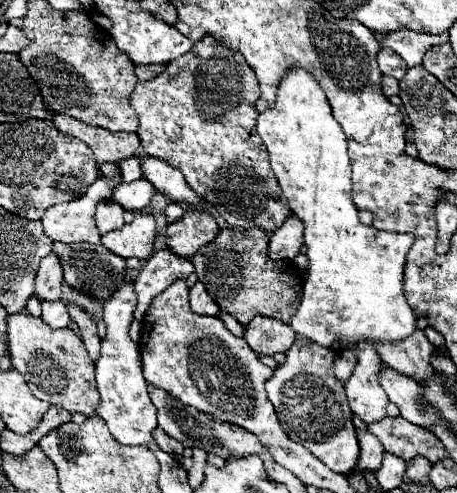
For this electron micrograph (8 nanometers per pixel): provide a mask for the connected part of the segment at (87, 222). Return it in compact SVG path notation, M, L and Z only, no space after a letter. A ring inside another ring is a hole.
M98 177L94 181L94 185L90 185L90 189L86 189L86 193L80 199L46 209L46 213L44 213L44 231L46 231L46 235L52 241L60 241L60 243L68 243L68 245L72 245L72 243L100 245L100 233L98 233L96 223L94 223L94 209L98 205L98 201L106 201L106 199L112 197L116 183L118 183L116 179Z

